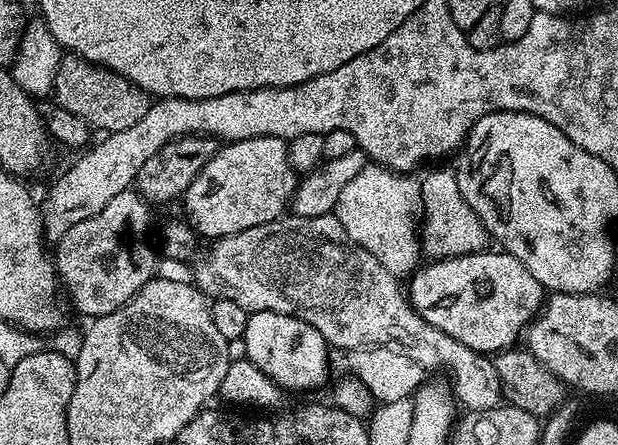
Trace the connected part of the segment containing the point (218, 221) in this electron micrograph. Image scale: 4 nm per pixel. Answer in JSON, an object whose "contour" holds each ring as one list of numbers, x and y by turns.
{"contour":[[253,137,223,144,192,179,184,195,185,220,199,238,217,239,276,221,287,212,298,188,299,174,290,162,287,142,280,137]]}

